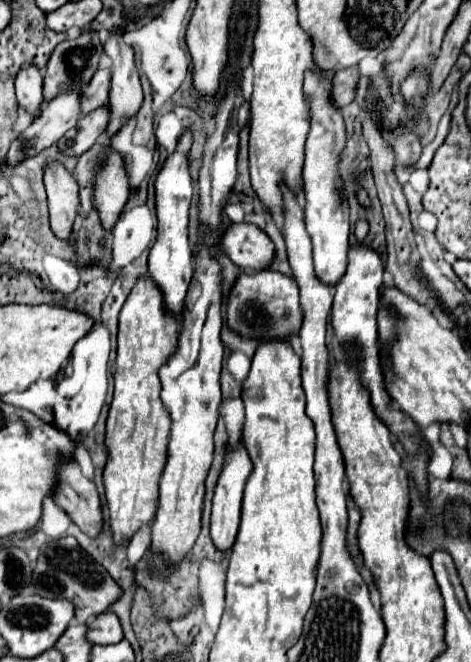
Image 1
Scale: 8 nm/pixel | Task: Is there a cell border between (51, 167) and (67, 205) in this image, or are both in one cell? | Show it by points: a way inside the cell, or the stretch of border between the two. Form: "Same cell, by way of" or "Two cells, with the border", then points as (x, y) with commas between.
Same cell, by way of (59, 184)

